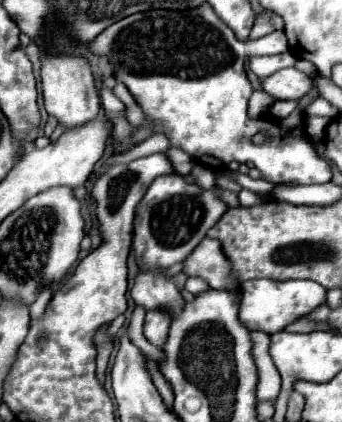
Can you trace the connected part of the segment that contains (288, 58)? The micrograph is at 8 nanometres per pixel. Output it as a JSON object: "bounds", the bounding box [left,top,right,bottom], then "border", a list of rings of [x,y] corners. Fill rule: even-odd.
{"bounds":[249,51,296,79],"border":[[[287,51],[277,56],[253,56],[249,58],[249,68],[263,79],[281,68],[294,66],[295,62],[296,57]]]}

